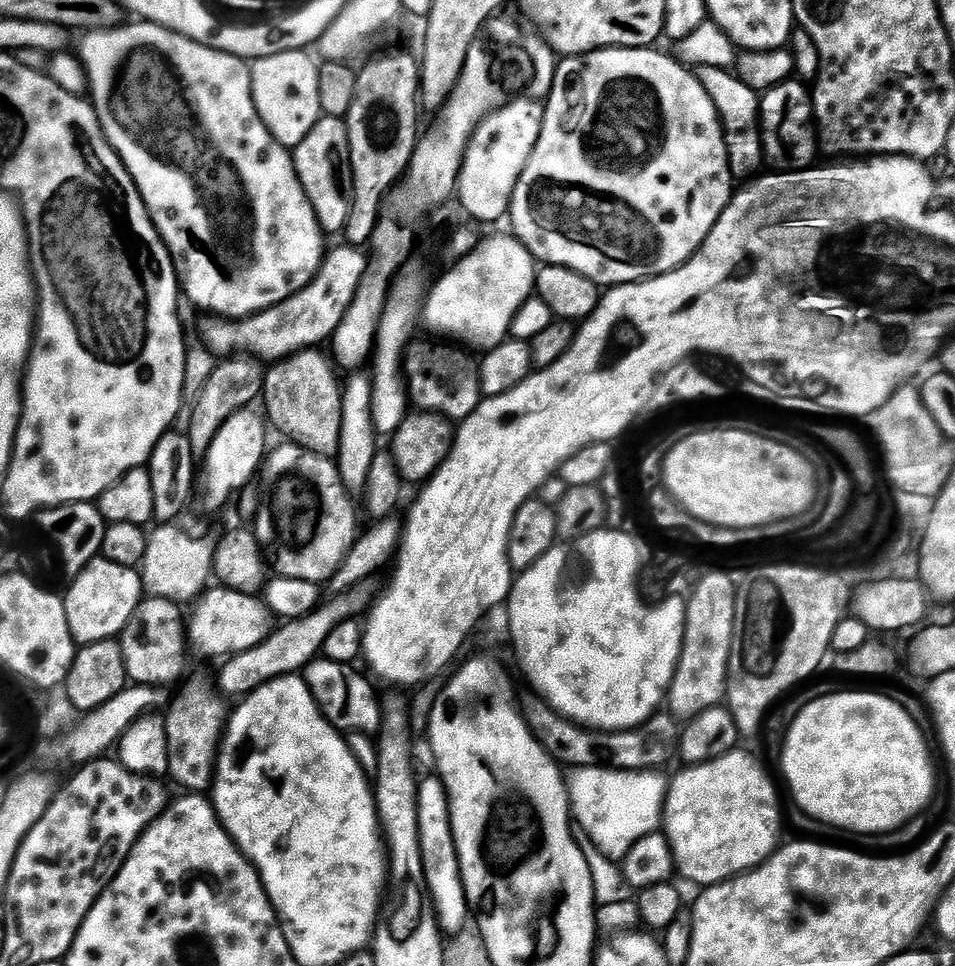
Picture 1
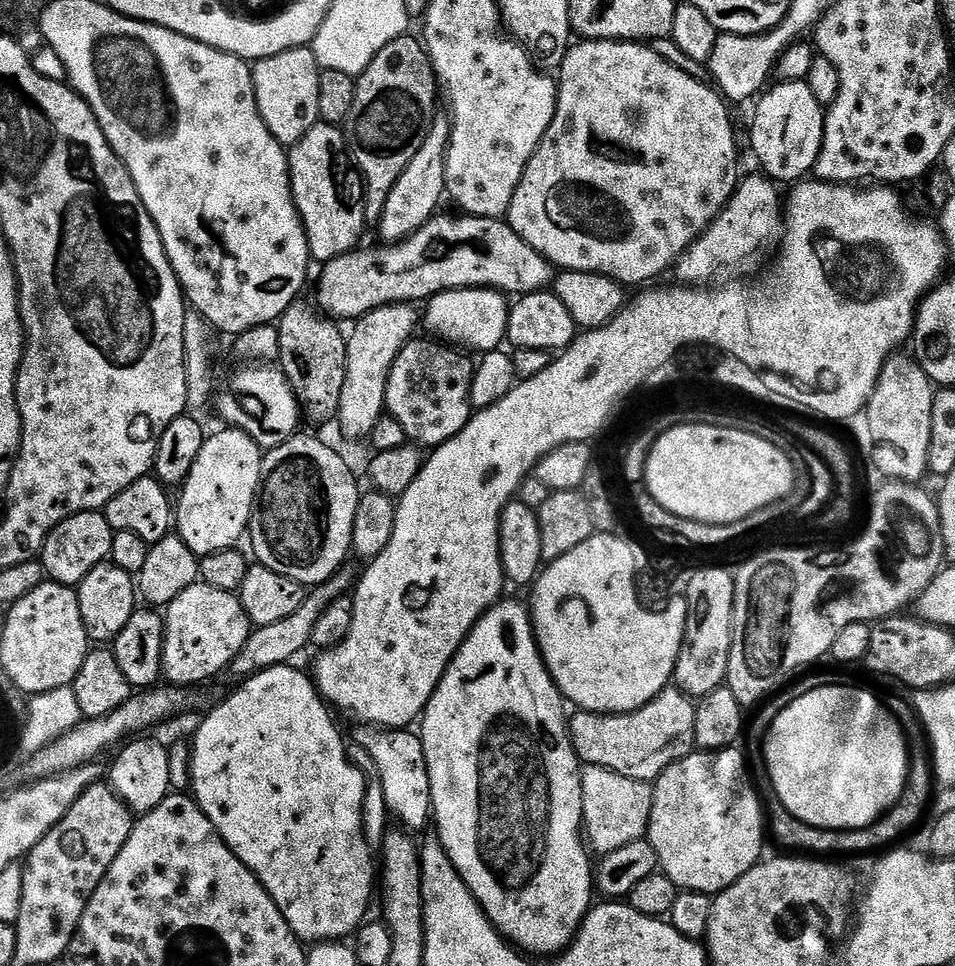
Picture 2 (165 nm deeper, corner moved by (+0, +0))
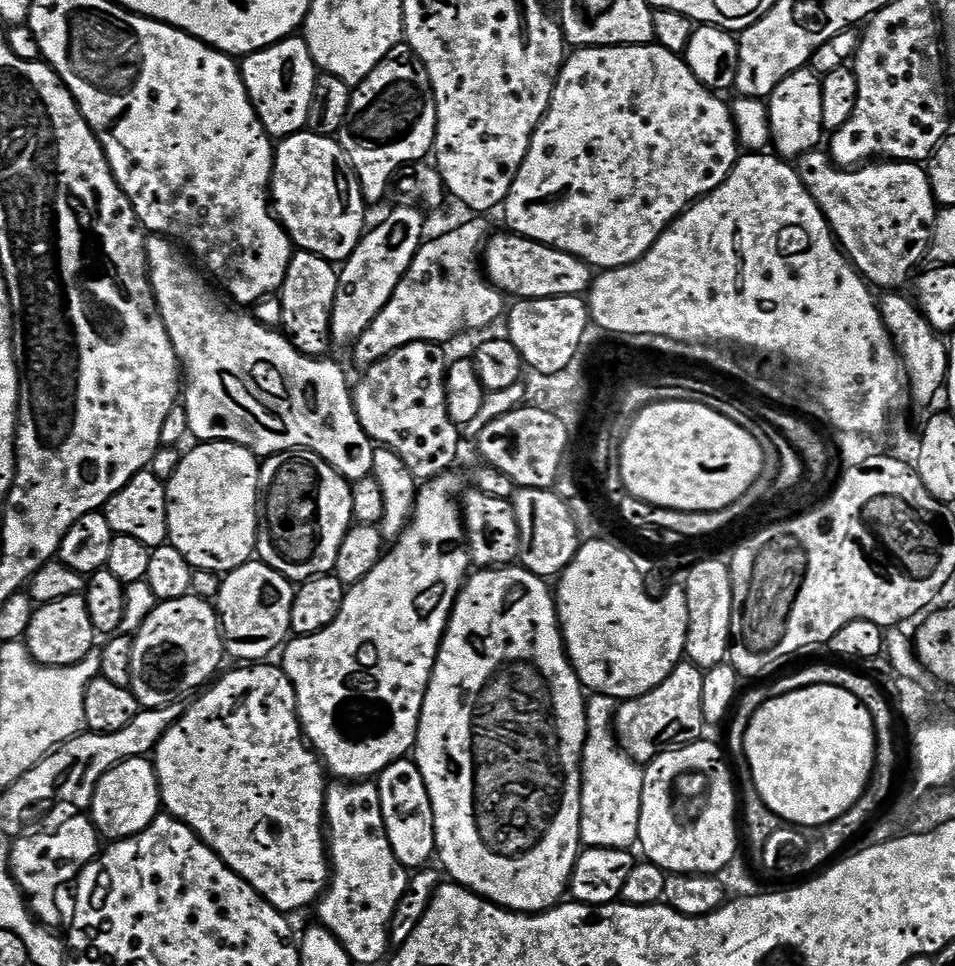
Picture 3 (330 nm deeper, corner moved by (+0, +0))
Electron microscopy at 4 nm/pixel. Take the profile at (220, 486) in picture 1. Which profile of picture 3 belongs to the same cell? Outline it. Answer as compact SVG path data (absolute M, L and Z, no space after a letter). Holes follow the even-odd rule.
M210 440L195 445L176 464L172 477L167 477L168 544L185 558L192 570L217 574L233 572L253 559L256 533L260 526L258 505L262 500L261 461L248 448L225 440Z

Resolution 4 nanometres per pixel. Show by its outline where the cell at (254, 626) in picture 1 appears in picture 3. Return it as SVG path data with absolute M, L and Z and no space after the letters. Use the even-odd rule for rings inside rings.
M187 594L177 600L161 600L134 633L130 687L141 709L161 708L177 703L187 692L203 689L221 671L223 660L220 614L207 599Z

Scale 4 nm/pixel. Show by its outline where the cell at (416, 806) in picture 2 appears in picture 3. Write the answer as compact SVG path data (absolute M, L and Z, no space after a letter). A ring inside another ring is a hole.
M411 759L395 760L375 777L374 783L378 786L378 794L382 798L383 820L386 822L387 837L390 838L395 857L409 870L425 867L431 861L429 859L433 859L435 855L436 835L434 834L433 806L430 802L430 794L426 790L426 778L422 778L422 770Z

